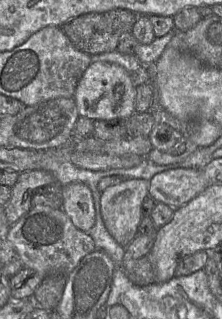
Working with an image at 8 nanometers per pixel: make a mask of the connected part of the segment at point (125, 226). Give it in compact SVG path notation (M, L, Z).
M127 179L107 187L100 197L101 217L111 236L126 247L138 234L142 203L149 195L149 181Z

